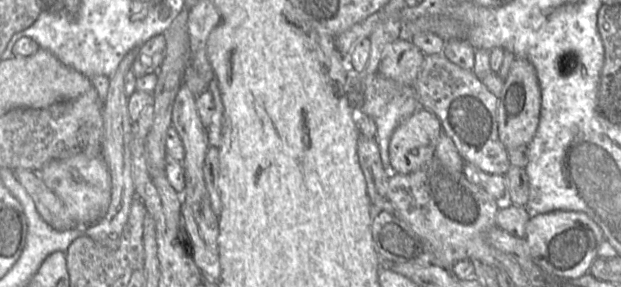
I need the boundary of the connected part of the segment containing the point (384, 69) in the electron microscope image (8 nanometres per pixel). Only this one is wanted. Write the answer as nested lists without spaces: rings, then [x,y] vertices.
[[[398,38],[383,50],[378,73],[401,84],[414,85],[425,54],[411,40]]]

